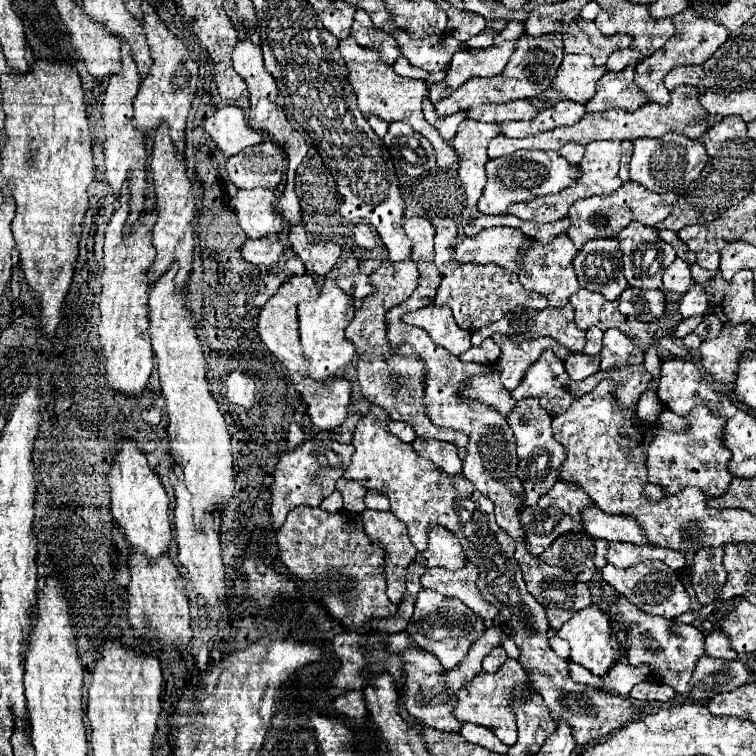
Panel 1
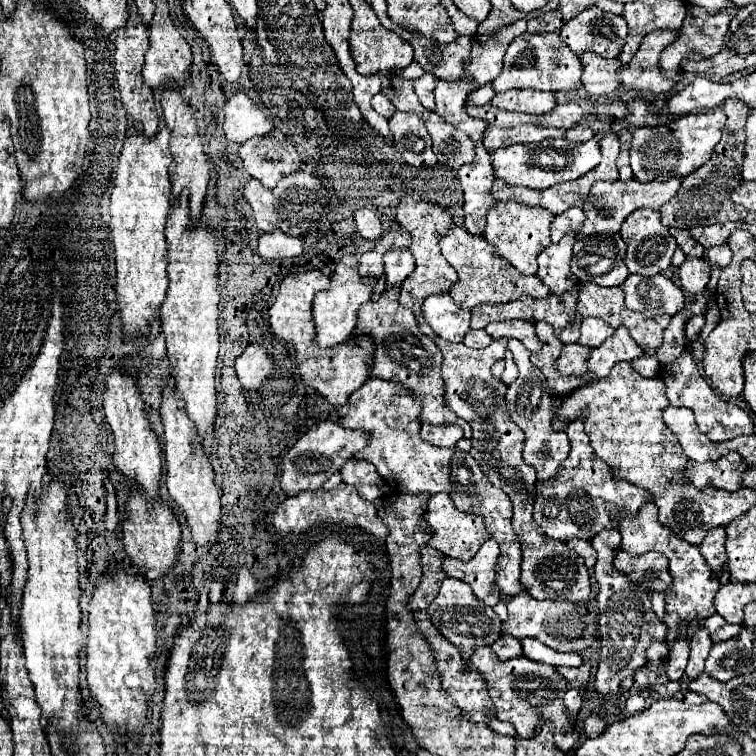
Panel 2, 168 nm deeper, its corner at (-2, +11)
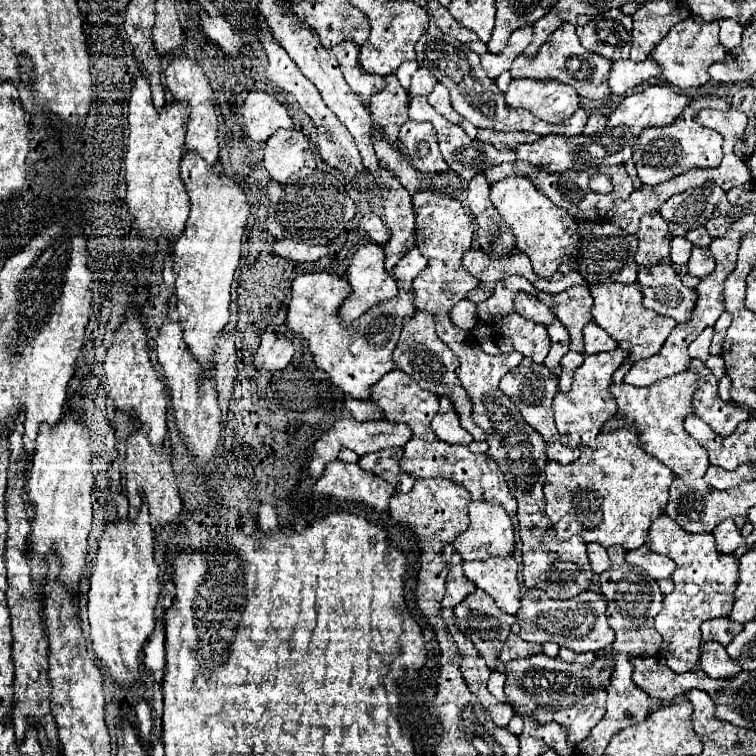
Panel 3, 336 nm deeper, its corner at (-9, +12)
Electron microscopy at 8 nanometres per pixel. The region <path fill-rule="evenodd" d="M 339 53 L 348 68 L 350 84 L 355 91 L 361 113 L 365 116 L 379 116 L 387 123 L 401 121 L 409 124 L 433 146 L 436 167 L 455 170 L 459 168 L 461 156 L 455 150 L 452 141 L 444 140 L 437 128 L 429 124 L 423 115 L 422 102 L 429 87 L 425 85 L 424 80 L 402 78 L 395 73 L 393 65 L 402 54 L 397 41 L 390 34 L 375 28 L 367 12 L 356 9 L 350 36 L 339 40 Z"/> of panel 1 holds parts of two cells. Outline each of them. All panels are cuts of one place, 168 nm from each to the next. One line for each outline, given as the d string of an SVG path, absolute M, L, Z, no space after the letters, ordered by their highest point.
M360 9L353 15L350 35L362 48L379 52L382 63L394 65L402 54L393 36L375 28L367 12Z
M351 35L339 40L339 53L348 68L350 84L355 91L357 105L361 113L365 116L379 116L387 123L401 121L409 124L415 129L415 132L419 132L433 146L436 167L455 170L459 168L461 156L455 150L452 141L444 140L437 128L429 124L423 115L422 102L429 89L424 80L402 78L395 73L393 65L382 63L379 52L362 48Z

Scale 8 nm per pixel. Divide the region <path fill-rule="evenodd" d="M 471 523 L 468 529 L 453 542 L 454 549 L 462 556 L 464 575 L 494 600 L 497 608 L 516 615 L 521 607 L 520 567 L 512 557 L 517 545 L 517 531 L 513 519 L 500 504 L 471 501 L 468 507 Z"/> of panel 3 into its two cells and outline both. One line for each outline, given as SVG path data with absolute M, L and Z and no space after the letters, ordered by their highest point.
M471 501L468 507L471 523L468 529L453 542L454 549L464 561L484 561L493 557L507 559L514 554L517 531L513 519L500 504L486 501Z
M513 557L464 561L464 575L494 600L497 608L516 615L521 607L520 567Z

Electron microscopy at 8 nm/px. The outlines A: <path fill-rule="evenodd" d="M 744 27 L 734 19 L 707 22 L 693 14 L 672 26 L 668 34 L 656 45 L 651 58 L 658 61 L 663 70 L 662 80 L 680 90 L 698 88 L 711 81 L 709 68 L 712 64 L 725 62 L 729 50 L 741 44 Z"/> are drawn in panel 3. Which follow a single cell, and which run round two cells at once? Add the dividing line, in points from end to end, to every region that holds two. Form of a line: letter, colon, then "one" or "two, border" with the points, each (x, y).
A: two, border (719, 21), (719, 41), (727, 51)

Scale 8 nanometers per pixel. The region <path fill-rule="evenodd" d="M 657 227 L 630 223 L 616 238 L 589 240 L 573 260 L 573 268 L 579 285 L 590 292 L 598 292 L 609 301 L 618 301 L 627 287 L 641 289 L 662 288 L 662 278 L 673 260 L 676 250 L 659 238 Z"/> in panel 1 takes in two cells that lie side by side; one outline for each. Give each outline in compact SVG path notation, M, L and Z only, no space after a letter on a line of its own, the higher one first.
M630 223L617 237L622 253L622 272L628 282L628 287L641 289L662 288L662 278L673 260L677 258L676 250L670 244L659 238L657 227L643 226L641 223Z
M616 238L589 240L573 260L579 285L598 292L609 301L618 301L628 287L622 272L622 253Z

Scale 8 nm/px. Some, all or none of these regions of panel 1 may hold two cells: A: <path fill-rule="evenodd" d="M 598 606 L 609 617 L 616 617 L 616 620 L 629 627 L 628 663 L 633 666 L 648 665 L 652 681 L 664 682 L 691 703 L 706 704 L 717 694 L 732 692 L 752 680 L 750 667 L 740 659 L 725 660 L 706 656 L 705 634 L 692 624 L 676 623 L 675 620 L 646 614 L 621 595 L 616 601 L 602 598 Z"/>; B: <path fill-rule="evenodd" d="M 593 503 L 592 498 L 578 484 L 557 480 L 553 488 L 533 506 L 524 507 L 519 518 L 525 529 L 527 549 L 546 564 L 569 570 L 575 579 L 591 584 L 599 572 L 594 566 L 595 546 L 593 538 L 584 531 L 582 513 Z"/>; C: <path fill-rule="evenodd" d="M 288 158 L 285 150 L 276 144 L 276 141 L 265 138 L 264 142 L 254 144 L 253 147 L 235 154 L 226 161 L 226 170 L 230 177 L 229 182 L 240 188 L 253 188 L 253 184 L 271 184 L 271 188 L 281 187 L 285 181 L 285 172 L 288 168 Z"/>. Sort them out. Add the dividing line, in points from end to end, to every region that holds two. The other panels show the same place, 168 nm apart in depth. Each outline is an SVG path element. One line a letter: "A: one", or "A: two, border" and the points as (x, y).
A: two, border (704, 655), (695, 664), (689, 681), (690, 690), (686, 696)
B: two, border (583, 531), (566, 531), (558, 536), (538, 556)
C: one

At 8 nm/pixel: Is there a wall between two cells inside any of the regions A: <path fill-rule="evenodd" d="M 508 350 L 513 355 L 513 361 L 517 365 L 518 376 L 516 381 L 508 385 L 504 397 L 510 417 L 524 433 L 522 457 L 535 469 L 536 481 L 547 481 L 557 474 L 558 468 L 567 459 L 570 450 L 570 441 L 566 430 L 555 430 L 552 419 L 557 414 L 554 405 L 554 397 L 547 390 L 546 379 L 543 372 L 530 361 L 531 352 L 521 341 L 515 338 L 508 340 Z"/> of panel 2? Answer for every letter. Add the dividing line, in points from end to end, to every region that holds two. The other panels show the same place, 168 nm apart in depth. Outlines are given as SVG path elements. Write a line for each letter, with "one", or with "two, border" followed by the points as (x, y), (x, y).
A: one

